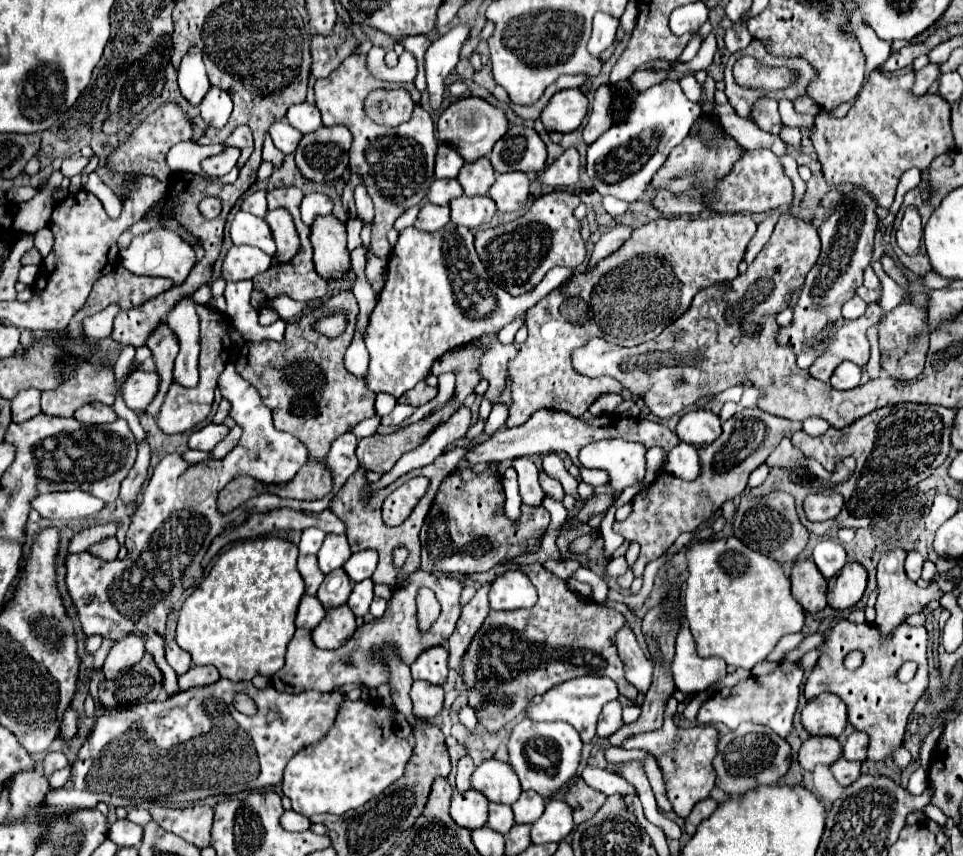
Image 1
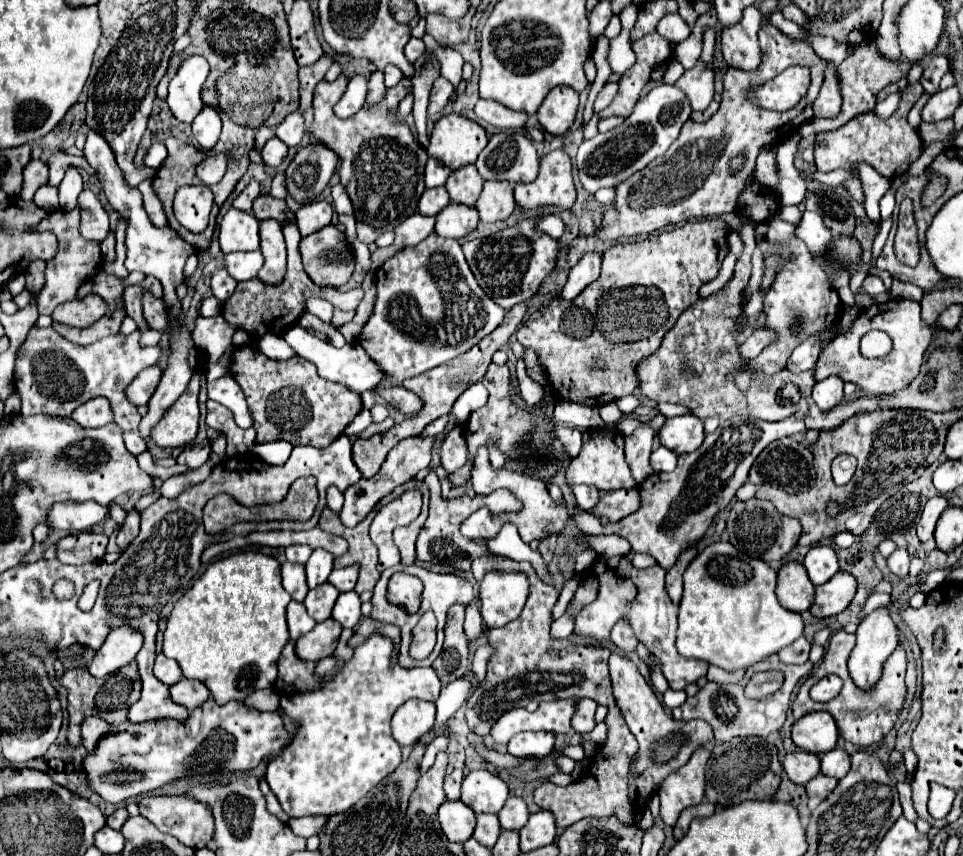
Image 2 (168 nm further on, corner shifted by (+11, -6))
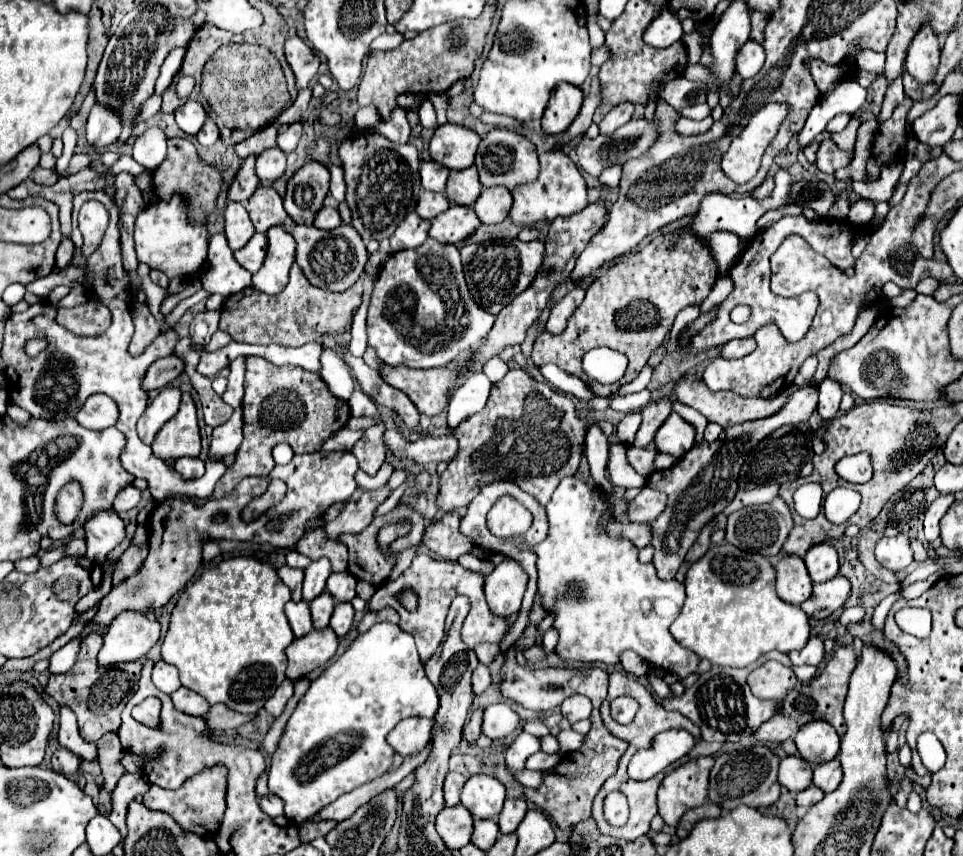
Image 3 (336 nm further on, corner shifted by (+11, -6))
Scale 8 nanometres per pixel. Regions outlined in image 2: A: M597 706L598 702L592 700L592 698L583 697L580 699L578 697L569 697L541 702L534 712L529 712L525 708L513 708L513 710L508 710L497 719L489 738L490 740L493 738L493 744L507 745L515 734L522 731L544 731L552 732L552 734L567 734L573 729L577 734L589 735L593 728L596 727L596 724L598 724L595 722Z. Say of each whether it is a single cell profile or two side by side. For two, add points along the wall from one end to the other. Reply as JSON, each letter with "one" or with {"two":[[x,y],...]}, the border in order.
{"A":{"two":[[580,699],[576,704],[576,709],[571,719],[570,726],[572,728]]}}

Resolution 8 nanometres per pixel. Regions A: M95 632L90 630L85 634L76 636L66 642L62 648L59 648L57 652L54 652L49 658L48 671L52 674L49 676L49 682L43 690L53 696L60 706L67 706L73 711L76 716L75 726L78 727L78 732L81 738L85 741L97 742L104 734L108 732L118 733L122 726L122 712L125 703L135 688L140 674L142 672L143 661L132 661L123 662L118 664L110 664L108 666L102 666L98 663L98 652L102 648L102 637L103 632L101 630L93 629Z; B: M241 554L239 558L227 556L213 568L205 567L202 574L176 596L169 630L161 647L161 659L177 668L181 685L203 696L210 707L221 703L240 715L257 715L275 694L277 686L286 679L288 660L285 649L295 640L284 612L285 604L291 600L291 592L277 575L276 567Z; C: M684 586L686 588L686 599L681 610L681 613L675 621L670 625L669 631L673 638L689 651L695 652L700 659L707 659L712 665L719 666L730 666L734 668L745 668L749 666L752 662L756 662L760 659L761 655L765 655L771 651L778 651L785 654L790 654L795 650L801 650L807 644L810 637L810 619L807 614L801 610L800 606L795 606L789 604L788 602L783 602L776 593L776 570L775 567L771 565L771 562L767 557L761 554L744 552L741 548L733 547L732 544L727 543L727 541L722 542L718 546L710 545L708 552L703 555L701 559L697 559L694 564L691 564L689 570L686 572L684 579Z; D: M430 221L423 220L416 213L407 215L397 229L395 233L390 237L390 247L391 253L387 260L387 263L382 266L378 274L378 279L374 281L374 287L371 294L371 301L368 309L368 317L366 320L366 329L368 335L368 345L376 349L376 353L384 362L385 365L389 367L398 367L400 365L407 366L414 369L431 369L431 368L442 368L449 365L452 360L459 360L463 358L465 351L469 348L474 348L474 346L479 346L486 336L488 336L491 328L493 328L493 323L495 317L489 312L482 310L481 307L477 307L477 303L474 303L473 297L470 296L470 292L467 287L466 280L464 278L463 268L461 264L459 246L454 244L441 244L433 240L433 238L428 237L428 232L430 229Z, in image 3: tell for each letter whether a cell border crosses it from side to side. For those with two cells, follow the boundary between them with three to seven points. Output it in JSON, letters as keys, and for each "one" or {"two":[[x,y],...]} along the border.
{"A":{"two":[[83,636],[76,660],[63,673],[52,675]]},"B":"one","C":"one","D":{"two":[[428,237],[418,246],[400,249],[391,253]]}}

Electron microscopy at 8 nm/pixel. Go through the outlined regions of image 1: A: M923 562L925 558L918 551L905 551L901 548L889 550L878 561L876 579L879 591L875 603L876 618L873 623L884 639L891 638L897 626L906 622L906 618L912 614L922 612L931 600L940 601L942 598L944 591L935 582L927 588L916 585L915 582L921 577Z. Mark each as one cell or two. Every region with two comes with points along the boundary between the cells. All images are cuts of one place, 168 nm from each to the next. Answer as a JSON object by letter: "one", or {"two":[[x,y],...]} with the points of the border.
{"A":{"two":[[907,551],[904,559],[904,570],[905,574],[914,583]]}}

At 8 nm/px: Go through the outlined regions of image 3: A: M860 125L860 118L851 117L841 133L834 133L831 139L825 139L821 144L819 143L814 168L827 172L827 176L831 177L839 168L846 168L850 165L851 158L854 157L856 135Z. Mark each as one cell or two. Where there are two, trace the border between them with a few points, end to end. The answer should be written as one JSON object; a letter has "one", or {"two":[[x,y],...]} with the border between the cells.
{"A":{"two":[[831,138],[841,149],[851,157]]}}

